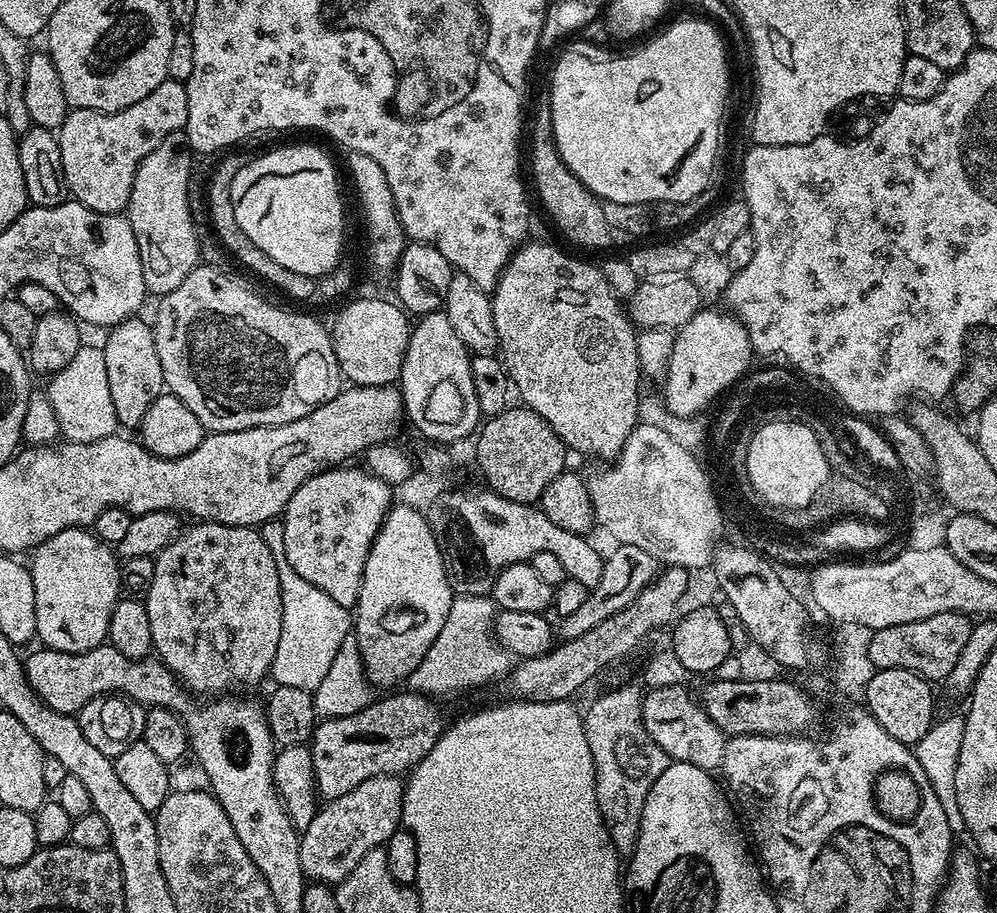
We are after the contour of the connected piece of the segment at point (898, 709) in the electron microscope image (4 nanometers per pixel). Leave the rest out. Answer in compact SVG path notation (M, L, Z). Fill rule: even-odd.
M881 668L870 678L862 700L869 714L876 719L878 726L882 726L882 730L886 730L886 734L890 734L890 738L898 738L898 742L915 746L934 728L932 711L935 710L936 704L932 701L932 688L933 685L929 681L910 670Z

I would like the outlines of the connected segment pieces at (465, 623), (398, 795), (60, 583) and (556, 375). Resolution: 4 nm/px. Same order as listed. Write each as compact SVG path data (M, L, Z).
M456 596L438 638L434 638L420 665L407 677L407 687L425 694L437 694L456 692L495 676L503 677L509 671L510 656L496 643L493 628L494 604L488 596Z
M399 775L375 776L354 786L354 790L342 794L342 798L327 801L317 811L314 822L299 833L300 861L305 877L312 882L335 886L358 866L367 852L387 844L402 820L404 785Z
M71 528L70 530L62 530L50 538L46 538L46 542L39 544L31 553L31 556L30 571L34 578L34 618L36 619L36 635L39 643L42 642L41 645L44 648L53 648L55 652L85 652L105 643L108 638L110 614L114 610L116 601L121 599L122 596L122 589L120 587L121 561L118 559L117 553L109 545L103 544L96 536L95 531L88 528Z
M542 242L542 250L538 254L538 260L524 260L522 246L517 248L516 253L510 258L510 262L504 268L499 282L496 283L495 292L490 296L492 313L494 314L494 330L498 341L498 352L508 369L508 378L513 389L520 391L520 396L525 405L533 408L546 422L550 422L552 429L562 438L565 449L573 453L581 452L584 456L601 456L601 461L608 462L620 455L626 438L636 428L640 412L640 378L642 371L639 362L639 346L637 344L637 329L634 327L622 300L612 292L603 271L576 256L567 256L560 248L555 248L552 242Z

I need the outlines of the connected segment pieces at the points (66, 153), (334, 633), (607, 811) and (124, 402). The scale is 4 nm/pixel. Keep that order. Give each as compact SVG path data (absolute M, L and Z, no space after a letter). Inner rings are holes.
M164 80L162 86L158 86L158 90L153 90L151 94L146 94L146 98L142 98L142 102L134 102L134 106L126 106L126 110L118 110L117 112L99 112L98 110L86 110L85 108L73 108L68 113L68 117L61 122L58 129L58 139L60 149L62 150L62 170L64 171L64 185L67 186L71 199L81 203L82 206L89 207L90 210L110 213L123 213L128 207L128 199L130 198L130 190L134 182L134 174L138 170L138 166L142 162L142 158L146 158L146 154L150 154L150 150L154 150L154 146L158 146L162 142L162 138L166 138L171 132L179 132L186 122L186 114L188 107L186 106L186 87L179 80Z
M269 522L259 525L260 536L270 546L270 554L274 554L274 566L278 566L278 582L282 594L282 634L278 637L278 650L274 650L274 662L270 669L271 679L276 679L279 686L298 686L298 690L312 692L326 678L327 671L334 662L334 654L349 639L354 628L354 616L349 609L338 606L330 594L318 590L318 586L310 586L294 566L290 566L290 558L286 558L286 542L284 541L284 526L280 522Z
M624 684L592 704L592 709L583 713L586 742L590 742L590 754L596 771L596 797L606 830L614 842L617 853L630 854L636 849L636 835L640 833L642 806L650 786L666 770L670 763L666 750L658 746L646 734L639 709L642 692L632 684Z
M135 314L109 327L108 337L102 342L111 401L114 402L119 427L124 430L139 429L146 410L150 410L152 403L165 391L162 362L158 362L158 346L154 346L151 323L140 318Z

